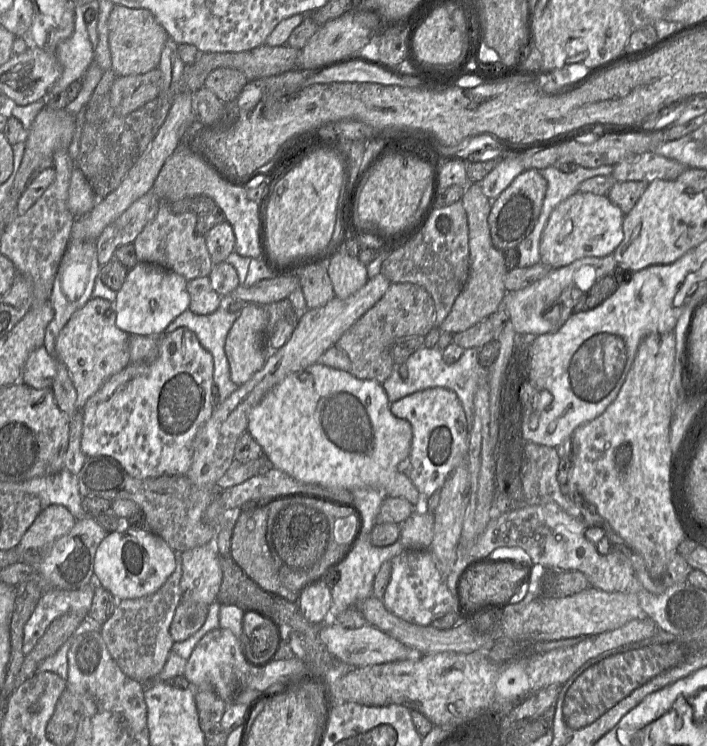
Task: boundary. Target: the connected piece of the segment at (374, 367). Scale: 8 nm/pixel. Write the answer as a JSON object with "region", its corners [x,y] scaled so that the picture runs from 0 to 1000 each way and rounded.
{"region":[[[553,379],[542,398],[509,425],[475,458],[495,483],[494,500],[512,509],[542,515],[556,497],[554,460],[574,450],[603,450],[615,438],[615,410],[608,394],[581,379]]]}

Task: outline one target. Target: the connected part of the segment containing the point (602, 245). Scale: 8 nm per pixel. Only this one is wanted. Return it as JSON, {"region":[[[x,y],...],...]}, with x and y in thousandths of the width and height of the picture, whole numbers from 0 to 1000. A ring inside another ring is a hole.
{"region":[[[815,257],[779,284],[764,324],[764,353],[781,359],[832,345],[866,342],[881,322],[883,286],[859,263]]]}

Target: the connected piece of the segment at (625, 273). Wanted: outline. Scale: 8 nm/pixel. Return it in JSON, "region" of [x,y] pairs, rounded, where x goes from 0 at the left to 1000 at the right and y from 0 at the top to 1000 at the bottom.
{"region":[[[876,359],[843,375],[820,398],[812,412],[812,421],[843,413],[861,401],[873,387],[887,379],[898,365]]]}

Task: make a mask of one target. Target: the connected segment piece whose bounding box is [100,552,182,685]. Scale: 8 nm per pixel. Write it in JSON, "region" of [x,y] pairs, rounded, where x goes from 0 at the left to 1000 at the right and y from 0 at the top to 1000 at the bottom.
{"region":[[[256,740],[248,741],[249,763],[231,786],[211,799],[168,804],[158,826],[144,836],[141,846],[157,879],[170,897],[182,909],[202,918],[223,910],[246,863],[240,839],[248,818],[256,807],[257,772]]]}

